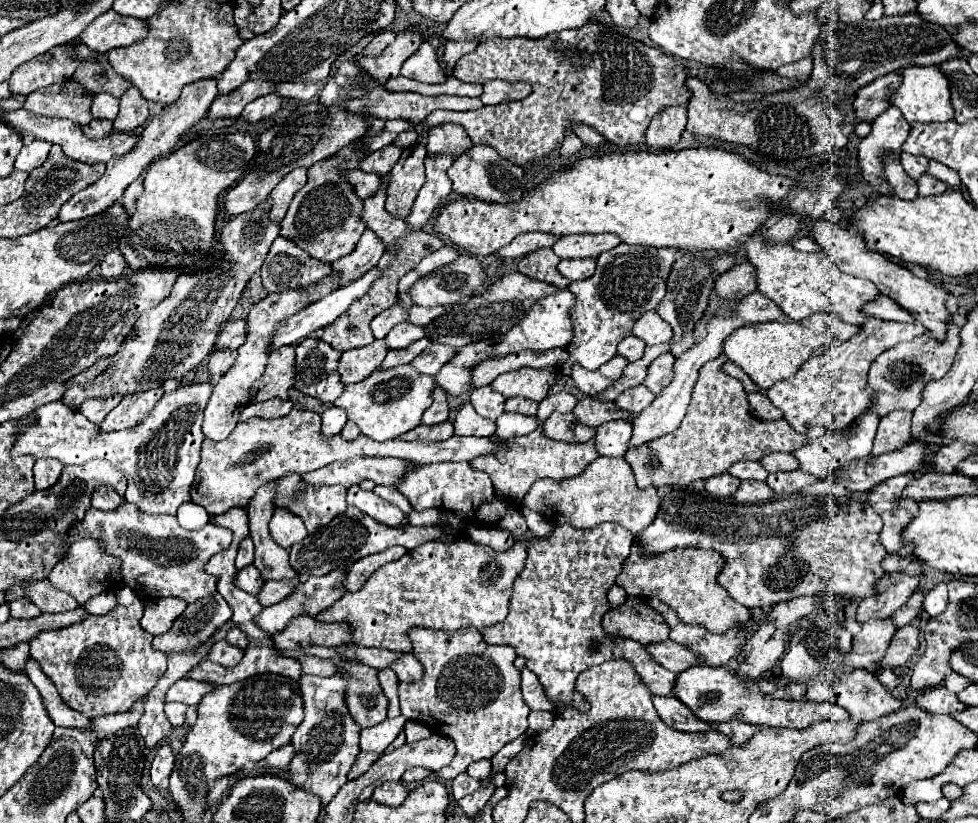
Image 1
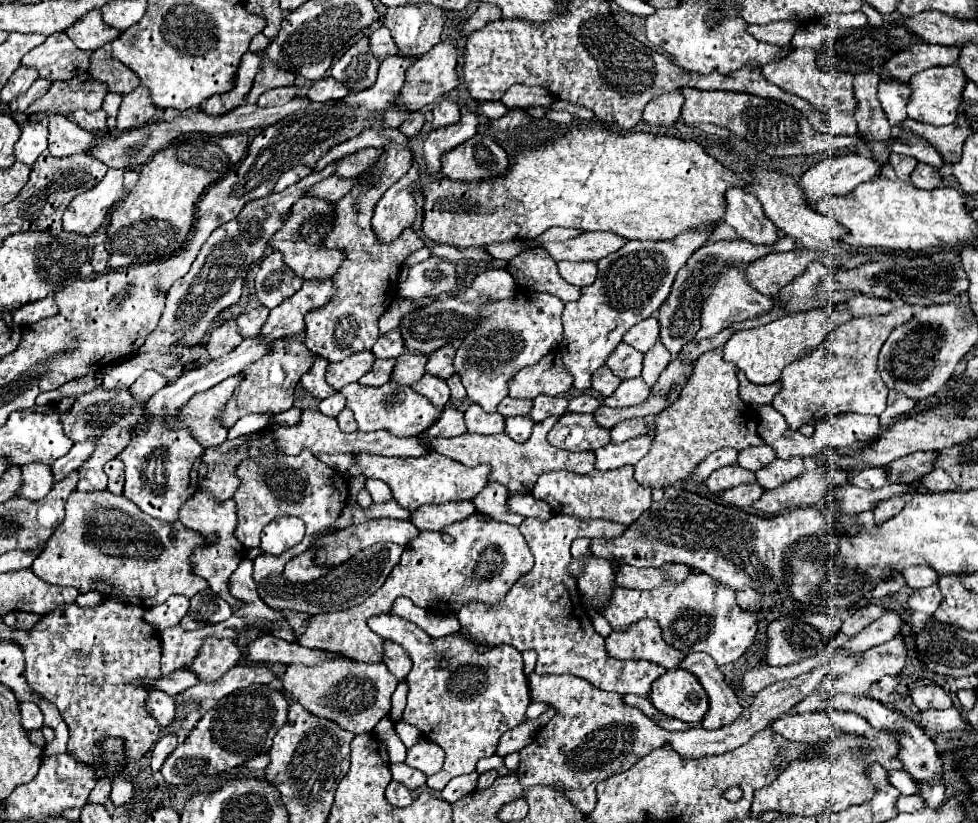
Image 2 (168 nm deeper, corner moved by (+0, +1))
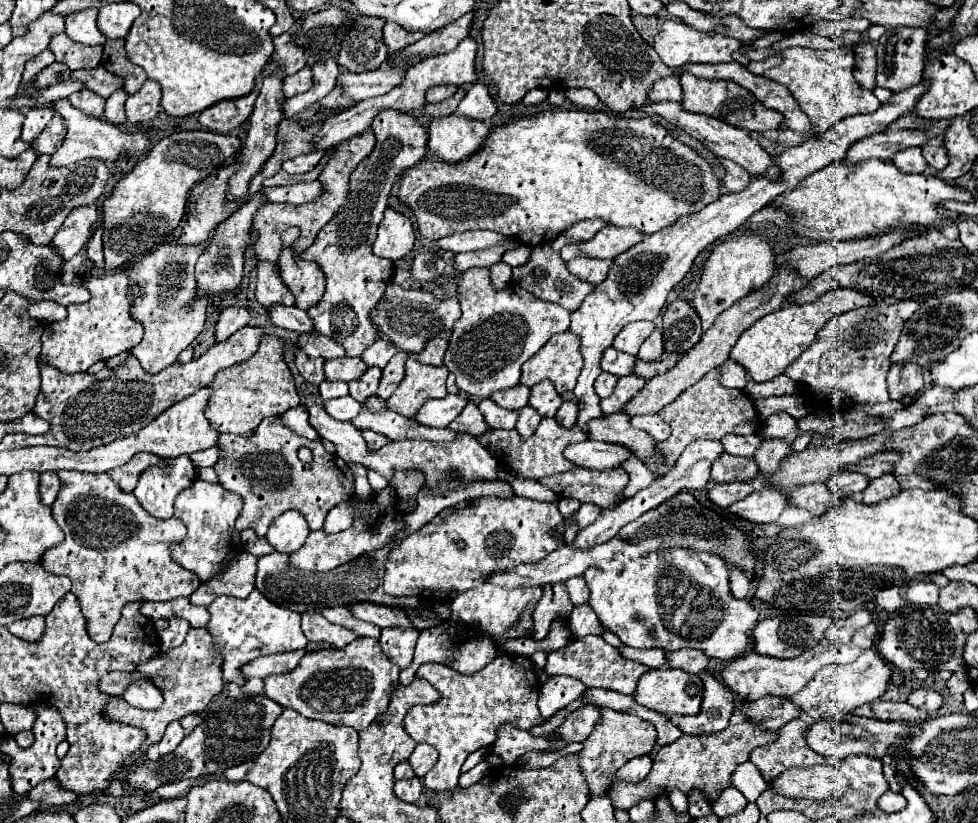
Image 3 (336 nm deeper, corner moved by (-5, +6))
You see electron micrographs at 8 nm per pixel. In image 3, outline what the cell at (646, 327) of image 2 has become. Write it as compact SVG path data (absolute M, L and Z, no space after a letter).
M639 321L639 323L631 323L627 325L613 341L613 347L617 351L623 351L627 355L637 355L639 351L639 345L649 337L651 329L655 329L655 323L653 321Z

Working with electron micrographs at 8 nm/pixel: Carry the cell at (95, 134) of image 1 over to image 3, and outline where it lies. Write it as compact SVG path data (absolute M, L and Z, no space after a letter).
M83 89L83 91L77 91L77 93L71 93L71 95L69 95L69 101L71 101L73 107L81 109L81 111L87 113L87 115L95 115L95 117L101 117L101 115L103 115L105 99L99 97L97 93L89 91L89 89Z

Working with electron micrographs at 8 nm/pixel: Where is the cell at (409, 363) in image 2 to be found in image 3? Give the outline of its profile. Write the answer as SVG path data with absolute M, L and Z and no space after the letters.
M397 351L395 357L391 357L391 361L383 367L383 375L381 375L381 381L379 381L379 389L375 393L375 397L379 399L389 399L391 393L397 389L399 381L403 379L403 361L407 359L407 353L403 351Z

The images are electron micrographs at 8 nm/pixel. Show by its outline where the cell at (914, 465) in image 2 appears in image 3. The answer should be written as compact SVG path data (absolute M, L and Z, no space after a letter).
M875 453L875 455L869 455L865 459L861 459L859 463L855 465L849 465L847 469L849 471L857 471L857 473L863 473L865 477L869 479L875 479L875 477L881 477L883 473L891 473L895 461L899 461L899 453Z

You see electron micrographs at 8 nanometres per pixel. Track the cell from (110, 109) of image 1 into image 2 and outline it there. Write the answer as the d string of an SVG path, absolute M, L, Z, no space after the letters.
M108 92L104 102L102 102L102 110L108 114L108 128L110 130L116 126L116 114L118 114L118 108L120 108L120 100L122 100L120 94Z

